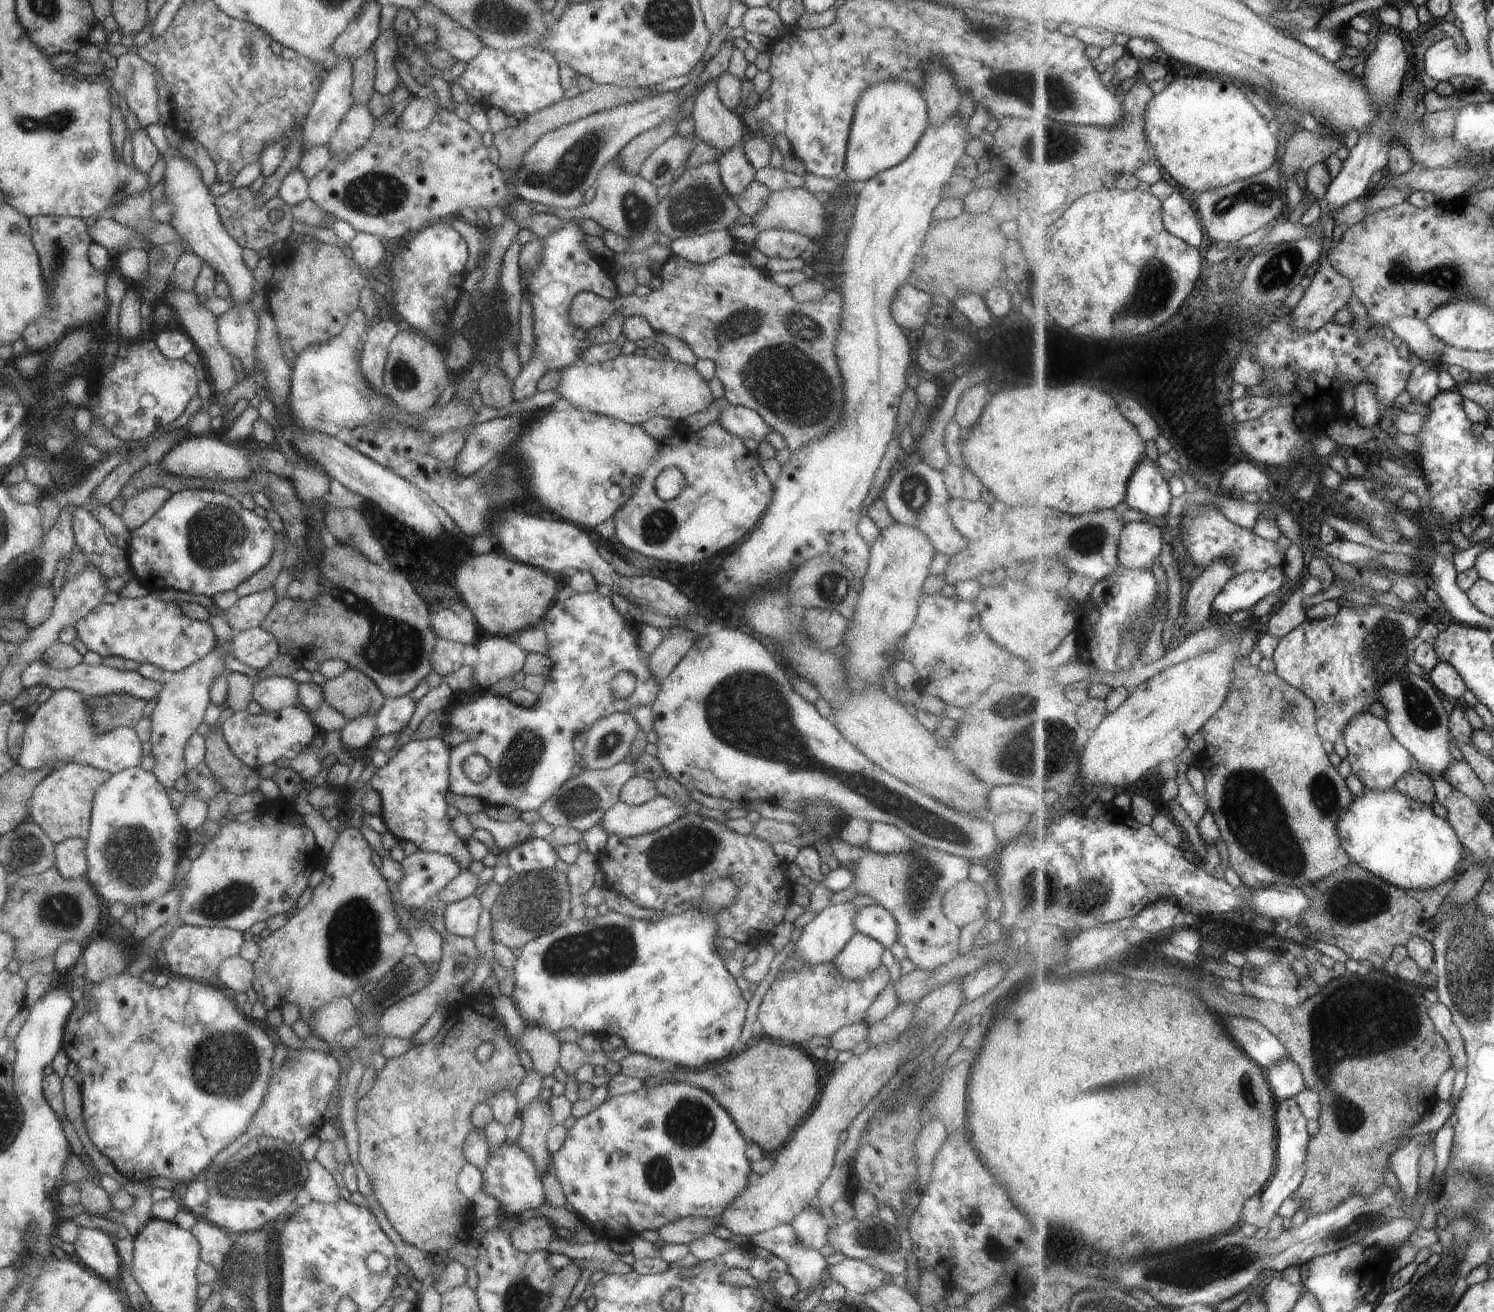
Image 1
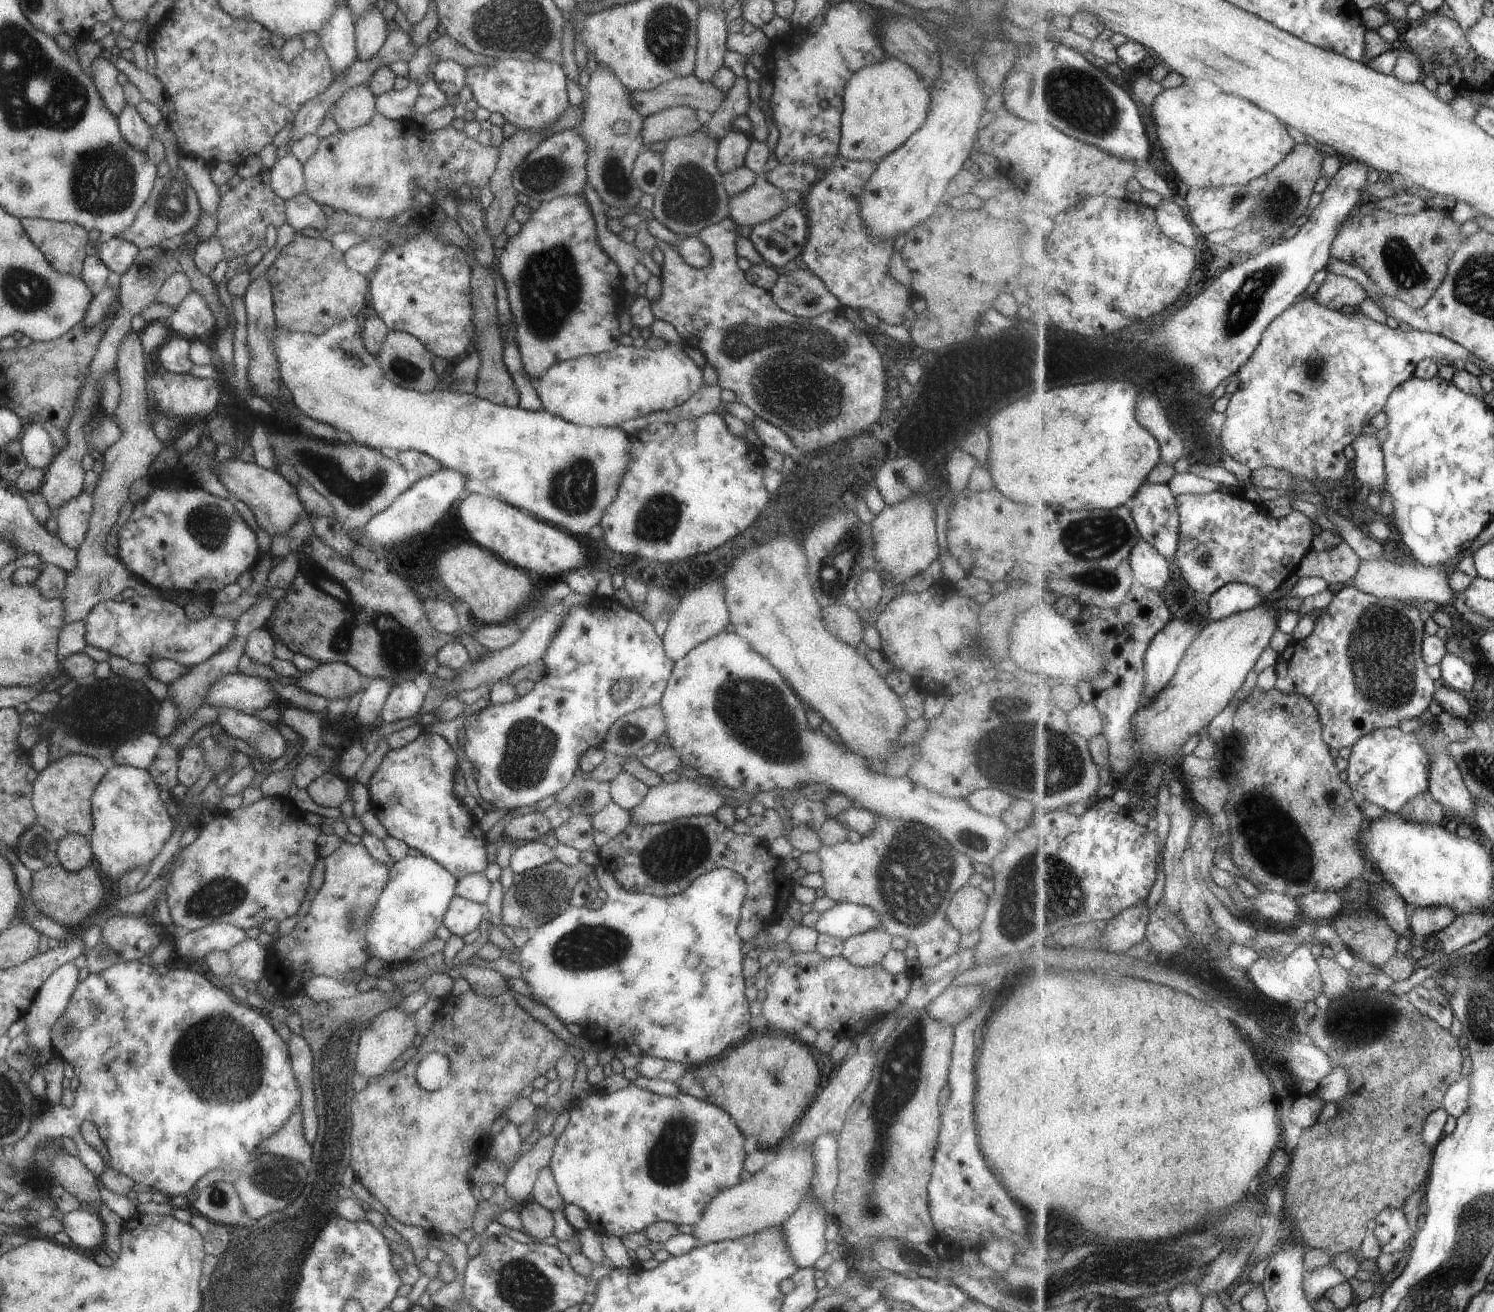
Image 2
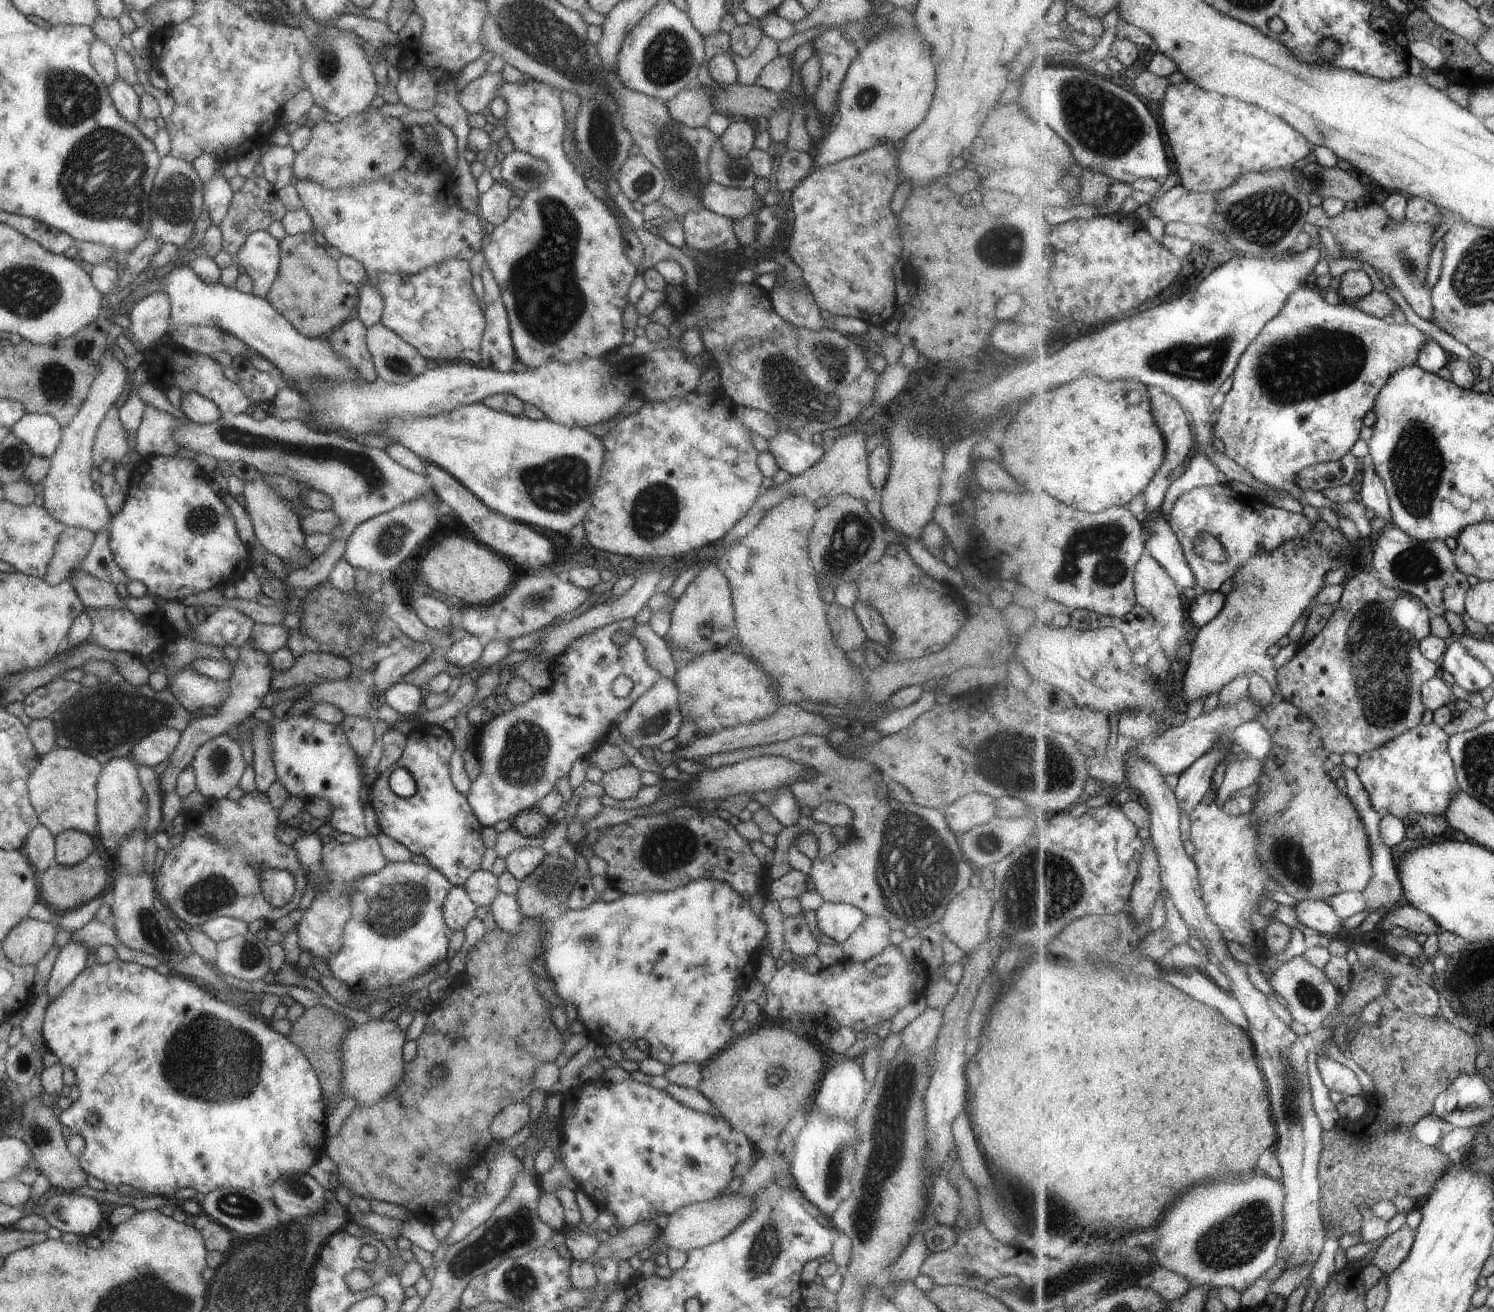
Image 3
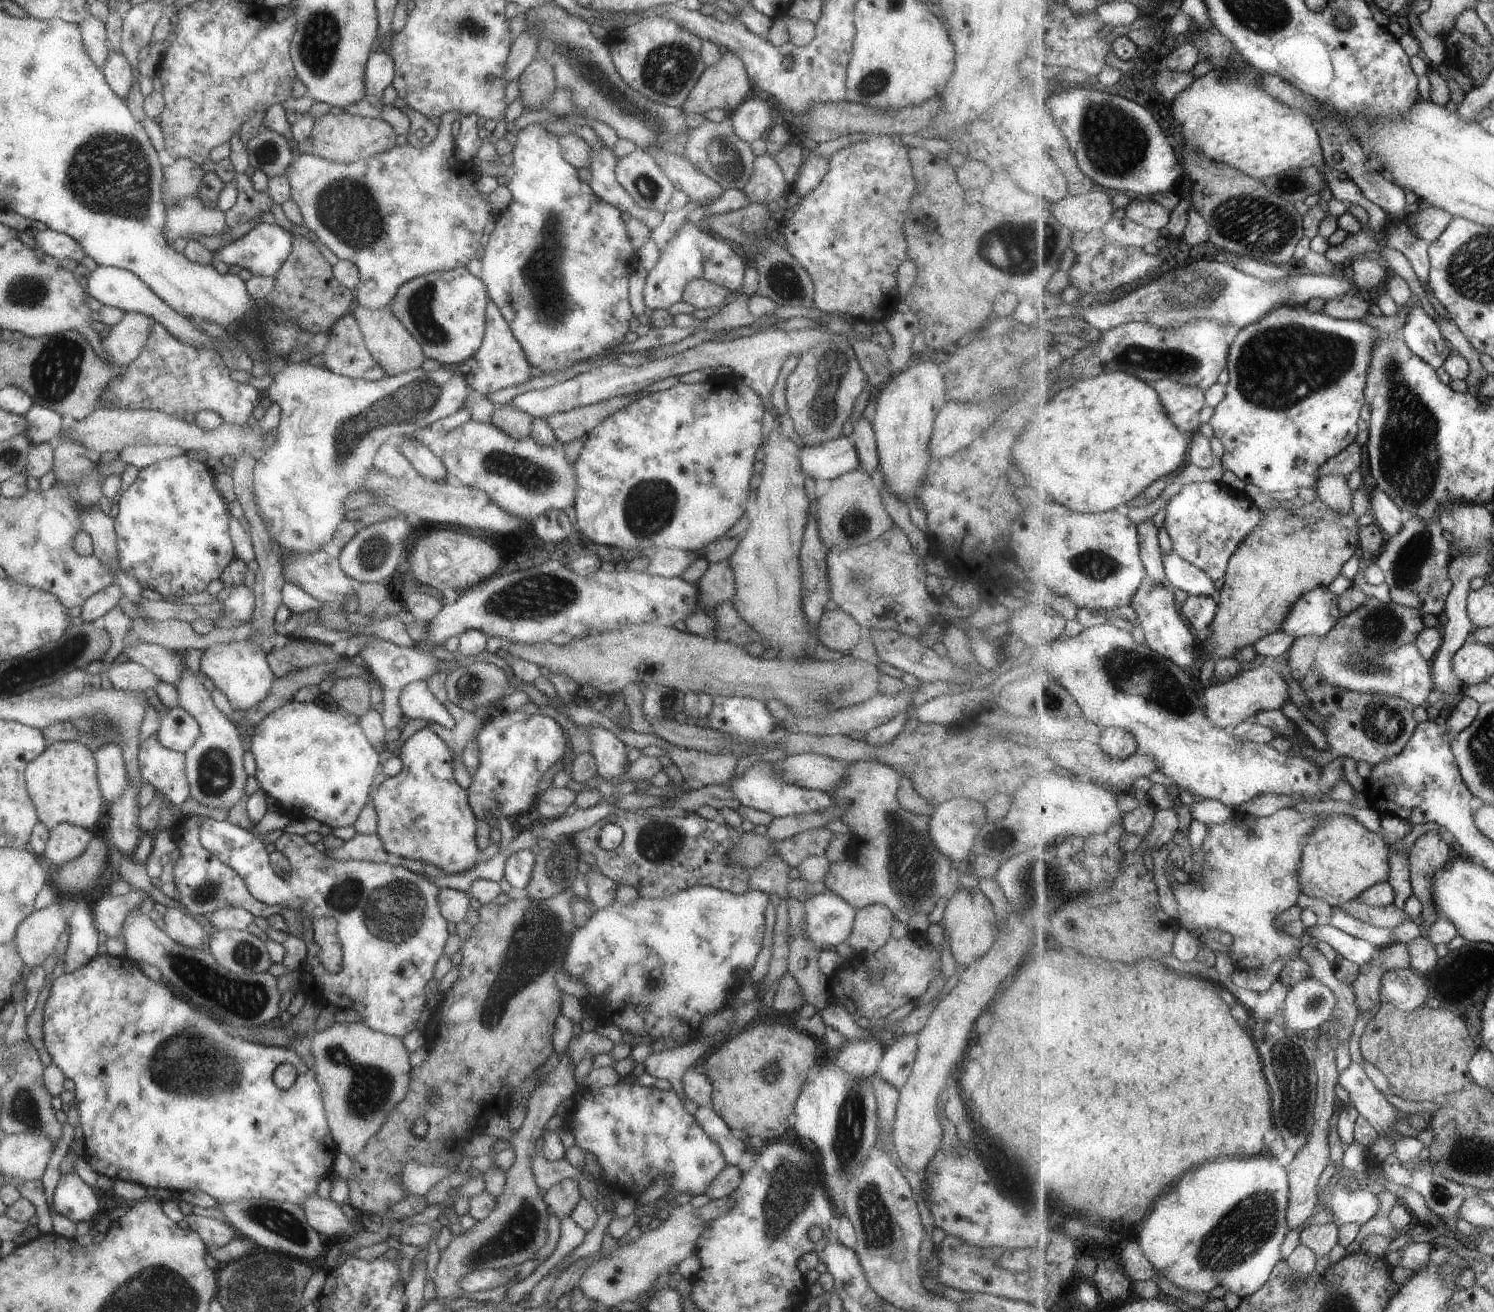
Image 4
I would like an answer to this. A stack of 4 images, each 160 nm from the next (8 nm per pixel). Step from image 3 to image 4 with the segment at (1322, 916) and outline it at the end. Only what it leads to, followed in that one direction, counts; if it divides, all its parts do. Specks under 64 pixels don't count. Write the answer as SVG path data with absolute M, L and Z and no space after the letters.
M1339 905L1331 907L1329 925L1374 944L1379 950L1396 942L1393 931L1382 929L1348 915Z

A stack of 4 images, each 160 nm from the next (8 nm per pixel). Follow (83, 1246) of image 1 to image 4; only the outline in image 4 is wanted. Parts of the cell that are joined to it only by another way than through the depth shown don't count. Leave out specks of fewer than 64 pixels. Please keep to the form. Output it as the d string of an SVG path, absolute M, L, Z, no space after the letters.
M75 1173L60 1174L49 1209L76 1224L90 1222L91 1217L99 1210L99 1202L91 1188Z

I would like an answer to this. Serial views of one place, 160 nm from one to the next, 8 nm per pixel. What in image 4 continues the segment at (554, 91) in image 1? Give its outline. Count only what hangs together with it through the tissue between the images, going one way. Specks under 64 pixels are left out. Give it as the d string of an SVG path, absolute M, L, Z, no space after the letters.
M533 122L515 134L516 142L511 154L512 163L505 169L501 176L501 183L509 189L511 202L497 214L495 226L488 234L487 244L481 256L480 280L485 286L487 298L499 309L505 319L513 338L520 344L526 361L530 366L535 366L542 373L545 371L561 371L569 365L579 363L585 359L596 357L609 352L609 348L616 348L623 343L625 333L629 331L627 322L632 316L628 303L628 280L636 269L635 252L626 231L626 223L621 219L621 212L614 206L597 198L591 187L577 176L577 169L573 168L561 156L557 135L549 133L541 123Z

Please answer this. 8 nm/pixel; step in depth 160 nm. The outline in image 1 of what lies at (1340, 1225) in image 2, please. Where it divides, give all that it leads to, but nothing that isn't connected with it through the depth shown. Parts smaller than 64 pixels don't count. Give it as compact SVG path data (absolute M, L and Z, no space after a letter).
M1151 959L1148 960L1147 968L1167 971L1174 976L1174 984L1197 991L1209 1008L1211 1005L1216 1008L1217 1014L1249 1017L1264 1024L1288 1047L1292 1057L1299 1063L1307 1083L1306 1088L1320 1096L1318 1132L1308 1146L1308 1171L1303 1184L1293 1194L1303 1198L1299 1209L1311 1210L1310 1214L1304 1212L1305 1218L1320 1217L1321 1213L1332 1211L1353 1195L1361 1193L1368 1197L1385 1184L1383 1168L1388 1169L1387 1158L1397 1150L1393 1140L1419 1122L1419 1118L1437 1102L1437 1083L1452 1068L1452 1051L1433 1022L1431 1004L1423 996L1423 987L1383 970L1346 973L1292 1007L1250 997L1230 987L1230 984L1227 987L1207 985L1204 979L1196 978L1197 974L1193 974L1191 967L1179 970L1155 964Z

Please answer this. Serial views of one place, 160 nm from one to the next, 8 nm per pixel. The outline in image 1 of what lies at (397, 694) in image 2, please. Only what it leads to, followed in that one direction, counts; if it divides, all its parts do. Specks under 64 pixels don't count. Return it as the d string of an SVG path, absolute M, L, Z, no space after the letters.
M408 694L400 695L394 700L384 700L374 716L375 732L381 736L403 731L413 714L415 703Z

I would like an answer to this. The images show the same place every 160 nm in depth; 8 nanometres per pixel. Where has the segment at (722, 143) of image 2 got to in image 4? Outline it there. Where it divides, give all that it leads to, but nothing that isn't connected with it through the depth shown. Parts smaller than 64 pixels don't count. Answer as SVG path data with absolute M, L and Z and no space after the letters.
M747 98L738 105L730 118L733 134L749 144L757 138L764 138L765 132L776 119L769 102L759 98Z

